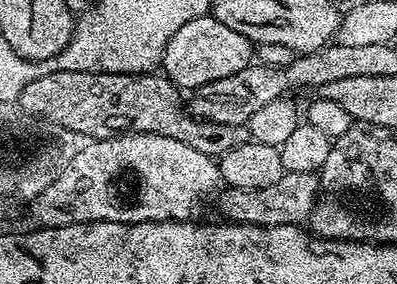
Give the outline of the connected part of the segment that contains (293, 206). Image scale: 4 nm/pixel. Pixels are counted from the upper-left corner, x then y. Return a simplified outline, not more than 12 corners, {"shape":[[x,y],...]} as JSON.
{"shape":[[285,172],[262,190],[225,187],[225,221],[303,225],[321,195],[314,172]]}

